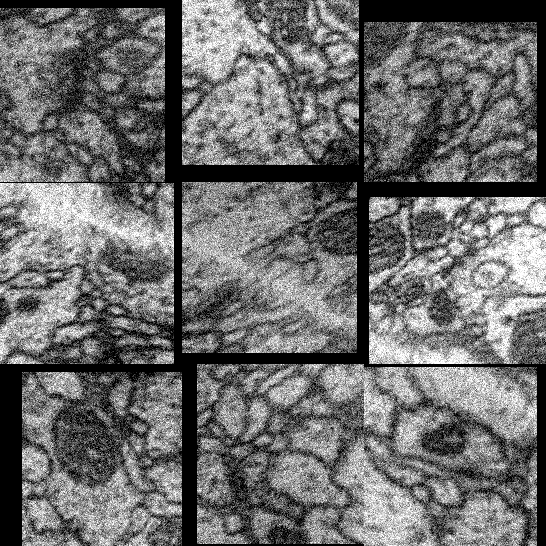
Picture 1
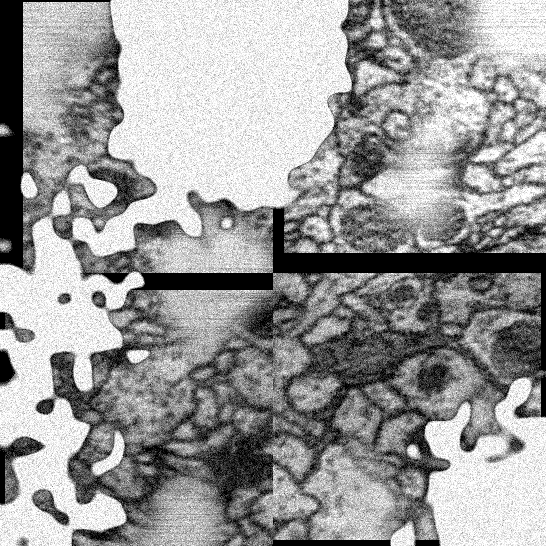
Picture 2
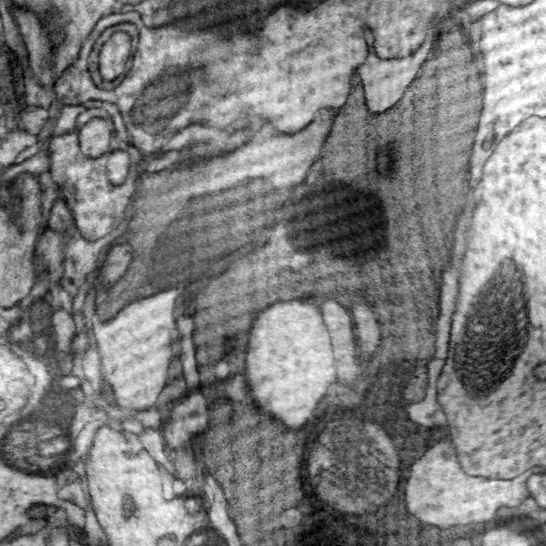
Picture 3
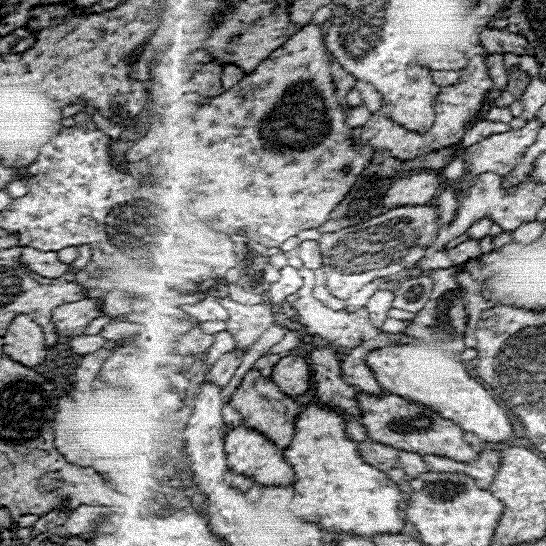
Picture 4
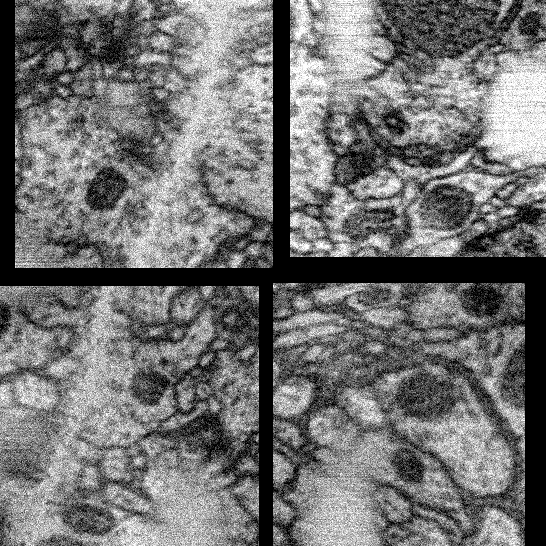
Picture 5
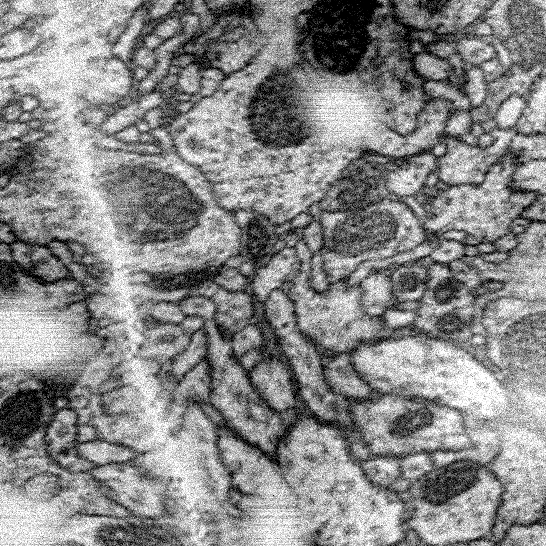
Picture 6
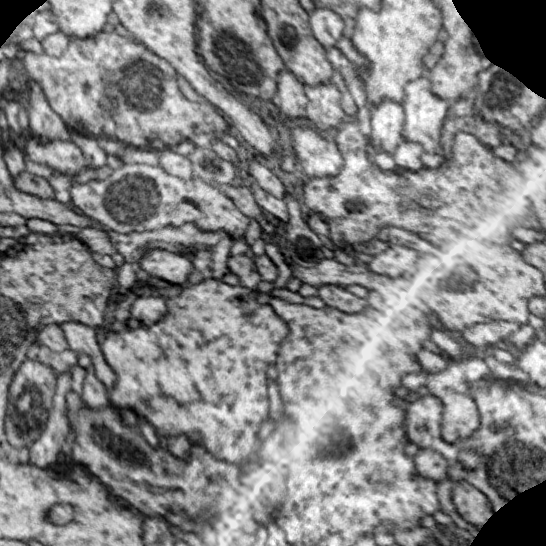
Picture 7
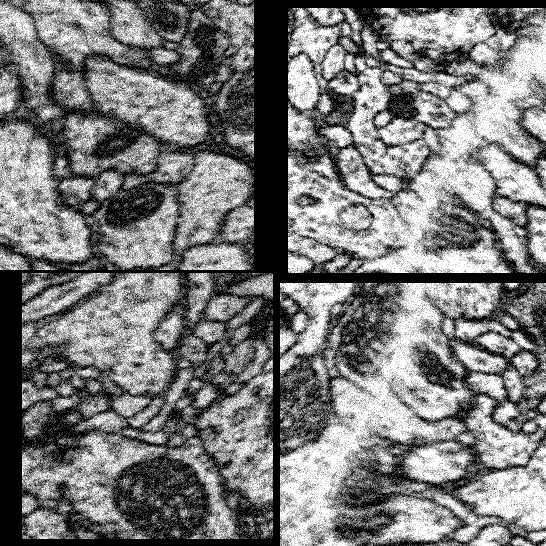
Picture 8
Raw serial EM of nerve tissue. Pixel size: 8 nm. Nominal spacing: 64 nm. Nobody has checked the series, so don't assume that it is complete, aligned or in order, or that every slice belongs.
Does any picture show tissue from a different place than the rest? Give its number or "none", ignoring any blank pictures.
3

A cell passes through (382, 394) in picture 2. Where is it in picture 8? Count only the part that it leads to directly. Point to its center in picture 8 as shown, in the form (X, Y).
(69, 91)

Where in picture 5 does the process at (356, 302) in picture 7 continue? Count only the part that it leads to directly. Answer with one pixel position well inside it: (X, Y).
(186, 309)

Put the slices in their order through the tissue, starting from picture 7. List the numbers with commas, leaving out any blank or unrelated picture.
7, 5, 2, 1, 4, 6, 8

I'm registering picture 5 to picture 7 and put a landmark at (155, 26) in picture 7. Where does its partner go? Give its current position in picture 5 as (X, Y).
(516, 357)

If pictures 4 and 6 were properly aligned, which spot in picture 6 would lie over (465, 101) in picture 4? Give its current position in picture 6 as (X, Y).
(441, 112)

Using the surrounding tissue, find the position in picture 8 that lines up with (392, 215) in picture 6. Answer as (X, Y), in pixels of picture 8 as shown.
(402, 505)

